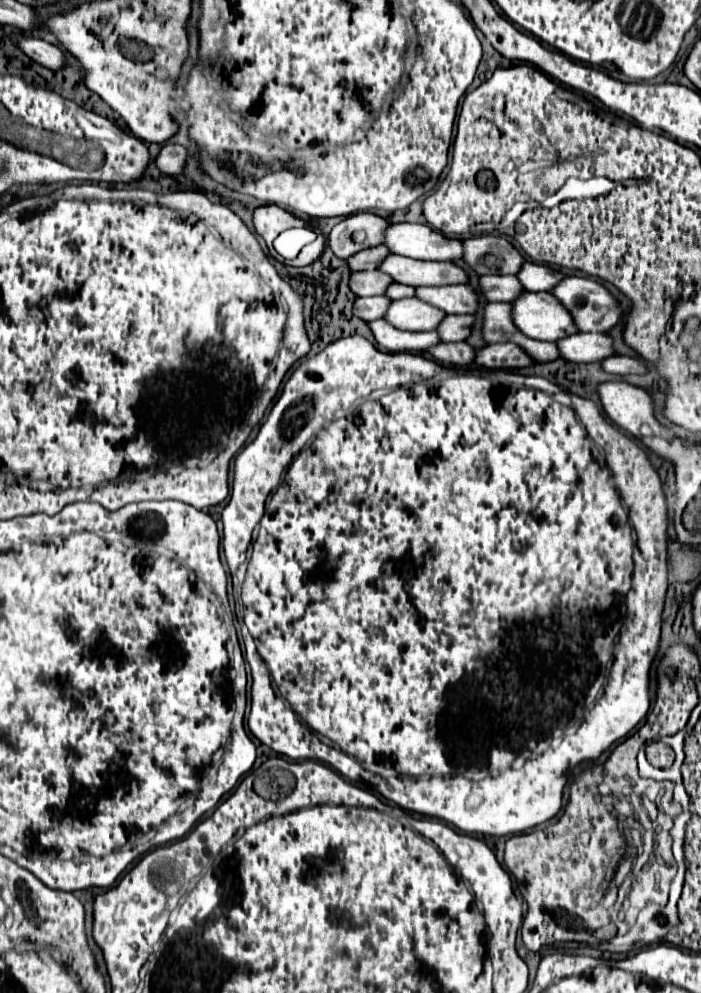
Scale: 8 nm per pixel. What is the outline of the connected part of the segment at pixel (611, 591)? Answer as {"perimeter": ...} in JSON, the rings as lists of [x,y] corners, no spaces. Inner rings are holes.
{"perimeter":[[[349,336],[349,338],[341,338],[341,340],[335,340],[335,342],[331,342],[331,344],[329,344],[329,346],[327,346],[327,348],[325,348],[325,350],[321,350],[321,352],[319,352],[319,354],[315,354],[315,356],[313,356],[313,358],[307,358],[307,360],[305,360],[305,362],[301,362],[301,364],[299,364],[299,366],[297,366],[297,368],[295,368],[295,370],[293,370],[293,374],[291,374],[291,376],[289,376],[289,380],[287,380],[287,382],[285,382],[285,386],[283,386],[283,392],[281,392],[281,396],[279,396],[279,398],[277,398],[277,402],[275,402],[275,406],[273,406],[273,408],[271,408],[271,412],[269,412],[269,416],[267,416],[267,420],[265,420],[265,422],[263,422],[263,424],[261,424],[261,428],[259,428],[259,434],[257,434],[257,438],[255,438],[255,440],[253,440],[253,442],[251,442],[251,444],[247,444],[247,446],[245,446],[245,448],[243,448],[243,450],[241,450],[241,452],[239,452],[239,454],[237,454],[237,458],[235,458],[235,472],[233,472],[233,474],[235,474],[235,476],[233,476],[233,488],[231,488],[231,498],[229,498],[229,504],[227,504],[227,506],[225,506],[225,508],[223,508],[223,552],[225,552],[225,558],[227,558],[227,564],[228,564],[228,566],[229,566],[229,569],[230,569],[230,573],[231,573],[231,574],[232,574],[232,582],[233,582],[233,586],[234,586],[234,589],[235,589],[235,591],[236,591],[236,593],[237,593],[237,594],[236,594],[236,596],[237,596],[237,597],[236,597],[236,600],[237,600],[237,601],[236,601],[236,605],[237,605],[237,608],[236,608],[236,614],[237,614],[237,615],[239,615],[239,614],[243,614],[243,613],[240,613],[240,612],[241,612],[241,609],[242,609],[242,610],[243,610],[243,607],[242,607],[242,608],[241,608],[241,607],[239,607],[239,606],[242,606],[242,605],[241,605],[241,604],[242,604],[242,602],[241,602],[241,601],[240,601],[240,599],[239,599],[239,597],[238,597],[238,592],[239,592],[239,584],[238,584],[238,582],[239,582],[239,581],[238,581],[238,579],[237,579],[237,578],[236,578],[236,577],[235,577],[235,576],[234,576],[234,574],[235,574],[235,573],[236,573],[236,571],[237,571],[237,569],[238,569],[238,566],[239,566],[239,564],[241,564],[241,562],[243,562],[243,560],[246,560],[246,555],[245,555],[245,554],[246,554],[246,552],[247,552],[247,546],[249,546],[249,542],[251,542],[251,541],[252,541],[252,532],[253,532],[253,528],[255,528],[255,526],[257,526],[257,524],[259,524],[259,520],[261,520],[261,518],[263,518],[263,520],[261,520],[261,538],[259,538],[259,540],[257,540],[257,542],[255,542],[255,548],[253,548],[253,556],[251,556],[251,560],[249,560],[249,568],[247,568],[247,576],[245,576],[245,582],[243,582],[243,590],[241,590],[241,600],[243,600],[243,604],[245,604],[245,626],[247,626],[247,628],[249,628],[249,632],[251,632],[251,636],[253,636],[253,640],[255,640],[255,644],[253,644],[253,642],[245,642],[245,658],[247,658],[247,662],[249,662],[249,666],[250,666],[250,669],[251,669],[251,676],[253,676],[253,688],[251,688],[251,712],[249,712],[249,718],[247,718],[247,726],[249,726],[249,730],[251,730],[251,732],[253,732],[253,736],[255,736],[255,738],[259,738],[259,740],[261,740],[261,742],[263,742],[263,744],[265,744],[265,746],[269,746],[269,748],[271,748],[271,750],[275,750],[275,752],[279,752],[279,754],[283,754],[283,756],[287,756],[287,758],[291,758],[291,760],[319,760],[319,762],[325,762],[325,764],[329,764],[329,766],[331,766],[331,768],[333,768],[333,770],[337,770],[337,772],[339,772],[339,774],[343,774],[343,778],[347,778],[347,780],[351,780],[351,782],[361,782],[361,784],[367,784],[367,786],[369,786],[369,788],[371,788],[371,790],[375,790],[375,792],[379,792],[379,794],[381,794],[381,796],[385,796],[385,798],[387,798],[387,800],[391,800],[391,802],[395,802],[395,804],[397,804],[397,806],[399,806],[399,808],[403,808],[403,810],[413,810],[413,812],[419,812],[419,814],[427,814],[427,816],[435,816],[435,818],[439,818],[439,820],[445,820],[445,822],[447,822],[447,824],[451,824],[451,826],[455,826],[455,828],[456,828],[456,829],[459,829],[459,831],[461,831],[461,832],[467,832],[467,834],[485,834],[485,836],[505,836],[505,834],[515,834],[515,832],[525,832],[525,830],[529,830],[529,828],[533,828],[533,826],[539,826],[539,824],[543,824],[543,822],[547,822],[547,820],[551,820],[551,818],[553,818],[553,816],[555,816],[555,814],[557,814],[557,812],[559,812],[559,810],[561,810],[561,798],[563,798],[563,786],[565,786],[565,774],[567,774],[567,772],[569,772],[569,770],[571,770],[571,768],[573,768],[573,766],[577,766],[577,764],[579,764],[579,762],[583,762],[583,760],[595,760],[595,758],[597,758],[597,756],[601,756],[601,752],[603,752],[603,750],[607,750],[607,748],[609,748],[609,746],[611,746],[611,744],[613,744],[613,742],[617,742],[617,740],[619,740],[619,738],[623,738],[623,736],[627,736],[627,734],[629,734],[629,730],[633,730],[633,728],[635,728],[635,726],[637,726],[637,724],[639,724],[639,716],[643,716],[643,712],[645,712],[645,714],[647,714],[647,710],[649,710],[649,668],[651,668],[651,662],[653,662],[653,658],[655,658],[655,654],[657,654],[657,646],[659,646],[659,634],[661,634],[661,612],[663,612],[663,600],[665,600],[665,592],[667,592],[667,502],[665,502],[665,494],[663,494],[663,490],[661,490],[661,480],[659,480],[659,476],[657,476],[657,472],[655,472],[655,470],[653,470],[653,466],[651,466],[651,462],[649,462],[649,460],[647,460],[647,454],[645,454],[645,450],[643,450],[643,448],[639,448],[639,446],[637,446],[637,444],[635,444],[635,442],[633,442],[633,440],[631,440],[631,438],[627,438],[627,436],[625,436],[625,434],[623,434],[623,432],[619,432],[619,428],[617,428],[617,426],[613,426],[613,424],[609,424],[609,422],[607,422],[607,420],[605,420],[605,418],[603,418],[603,415],[602,415],[602,413],[601,413],[601,410],[600,410],[600,407],[599,407],[599,406],[598,406],[598,405],[597,405],[597,404],[596,404],[596,403],[595,403],[595,402],[591,402],[591,400],[585,400],[585,398],[579,398],[579,396],[575,396],[575,394],[571,394],[571,402],[573,402],[573,404],[571,404],[571,408],[573,408],[573,412],[571,412],[571,408],[567,408],[567,406],[561,406],[561,404],[559,404],[559,402],[555,402],[555,400],[553,400],[553,394],[557,394],[557,393],[558,393],[558,392],[560,392],[560,390],[561,390],[561,389],[560,389],[560,388],[559,388],[559,386],[557,386],[557,384],[553,384],[553,383],[552,383],[552,382],[551,382],[551,381],[549,381],[549,380],[547,380],[547,379],[545,379],[545,378],[542,378],[542,377],[536,377],[536,376],[527,376],[527,377],[525,377],[525,378],[526,378],[526,379],[527,379],[527,381],[526,381],[526,382],[527,382],[527,383],[526,383],[526,384],[528,384],[528,385],[526,385],[526,386],[524,386],[524,383],[523,383],[523,384],[519,384],[519,382],[517,382],[517,380],[515,380],[515,382],[513,382],[513,380],[511,380],[511,374],[509,374],[509,372],[497,372],[497,376],[495,376],[495,374],[493,374],[493,372],[491,372],[491,374],[485,374],[485,376],[481,376],[481,374],[459,374],[459,376],[451,376],[451,378],[445,378],[445,380],[433,380],[433,378],[435,378],[435,376],[437,376],[437,374],[439,374],[439,372],[441,372],[441,366],[439,366],[439,364],[437,364],[437,362],[433,362],[433,360],[432,360],[432,359],[429,359],[429,358],[426,358],[426,357],[424,357],[424,356],[423,356],[423,355],[422,355],[422,354],[409,354],[409,352],[381,352],[381,350],[379,350],[379,348],[375,348],[375,346],[373,346],[373,344],[371,344],[371,342],[369,342],[369,340],[365,340],[365,338],[363,338],[363,336]],[[619,496],[621,496],[621,498],[623,498],[623,502],[625,502],[625,504],[627,504],[627,508],[629,508],[629,520],[631,520],[631,524],[633,524],[633,528],[635,528],[635,532],[637,532],[637,548],[639,548],[639,552],[641,552],[641,560],[637,560],[637,562],[635,562],[635,568],[633,568],[633,560],[631,560],[631,550],[633,550],[633,540],[631,540],[631,526],[629,526],[629,520],[627,520],[627,514],[625,514],[625,510],[623,510],[623,506],[621,506],[621,498],[619,498]],[[625,602],[627,602],[627,604],[629,604],[629,606],[631,606],[631,608],[629,608],[629,610],[631,610],[631,618],[629,618],[629,622],[627,622],[627,626],[625,626],[625,628],[623,628],[623,632],[621,632],[621,634],[619,634],[619,630],[621,630],[621,624],[623,624],[623,622],[625,622]],[[611,656],[615,656],[615,660],[613,660],[613,666],[611,666],[611,672],[609,672],[609,678],[607,678],[607,686],[605,686],[605,688],[604,688],[604,690],[603,690],[603,694],[602,694],[602,696],[601,696],[601,698],[599,698],[599,700],[597,700],[597,704],[595,704],[595,708],[593,708],[593,710],[591,710],[591,713],[590,713],[590,715],[588,715],[588,716],[587,716],[587,718],[585,718],[585,722],[583,722],[583,724],[581,724],[581,726],[579,726],[579,728],[573,728],[573,730],[569,730],[569,726],[573,726],[573,720],[577,720],[577,714],[579,714],[579,710],[583,710],[583,708],[585,708],[585,706],[583,706],[583,704],[585,704],[585,670],[587,670],[587,664],[609,664],[609,660],[611,660]],[[271,678],[273,678],[273,680],[275,680],[275,684],[277,684],[277,688],[279,688],[279,692],[281,692],[281,694],[283,694],[283,696],[285,696],[285,698],[287,698],[287,700],[289,700],[289,704],[291,704],[291,706],[287,706],[287,704],[285,704],[285,702],[283,702],[283,700],[281,700],[281,698],[279,698],[279,696],[277,696],[277,692],[275,692],[275,686],[273,686],[273,680],[271,680]],[[557,730],[561,730],[561,732],[563,732],[563,738],[561,738],[561,746],[559,746],[559,748],[551,748],[551,740],[553,740],[553,732],[557,732]],[[375,754],[377,754],[377,762],[379,762],[379,764],[385,764],[385,766],[393,766],[393,768],[395,768],[395,770],[397,770],[397,774],[399,774],[399,776],[391,776],[391,778],[383,778],[383,776],[381,776],[381,774],[373,774],[373,772],[369,772],[369,770],[365,770],[365,768],[363,768],[363,766],[361,766],[361,762],[373,762],[373,760],[375,760]]]}

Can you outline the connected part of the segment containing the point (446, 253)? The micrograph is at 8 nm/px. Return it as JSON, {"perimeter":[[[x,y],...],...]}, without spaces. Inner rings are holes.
{"perimeter":[[[391,224],[385,230],[383,244],[391,254],[415,260],[459,260],[461,240],[447,238],[427,224]]]}

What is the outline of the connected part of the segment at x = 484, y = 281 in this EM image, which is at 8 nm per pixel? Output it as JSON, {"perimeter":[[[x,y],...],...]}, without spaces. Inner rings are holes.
{"perimeter":[[[481,276],[479,294],[487,302],[509,302],[523,292],[523,286],[515,276]]]}

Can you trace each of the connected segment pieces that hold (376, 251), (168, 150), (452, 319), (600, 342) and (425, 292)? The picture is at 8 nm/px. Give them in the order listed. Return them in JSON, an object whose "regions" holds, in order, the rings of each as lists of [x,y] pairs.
{"regions":[[[[375,246],[363,252],[357,252],[353,258],[347,258],[347,266],[355,272],[355,270],[373,270],[379,266],[379,262],[383,260],[383,256],[387,256],[389,250],[383,246]]],[[[167,144],[159,150],[157,158],[155,158],[155,166],[161,174],[179,174],[185,166],[185,160],[187,160],[187,150],[183,146],[177,146],[177,144]]],[[[445,316],[439,326],[441,342],[459,342],[469,336],[469,328],[473,324],[473,316]]],[[[577,332],[577,334],[571,334],[571,336],[565,336],[561,340],[555,342],[557,348],[559,348],[559,354],[563,360],[569,360],[569,362],[599,362],[607,356],[613,356],[613,348],[611,348],[611,340],[605,336],[605,334],[595,334],[595,332],[589,332],[589,334],[583,334],[583,332]]],[[[467,284],[417,288],[415,296],[445,314],[473,314],[477,310],[477,294]]]]}

